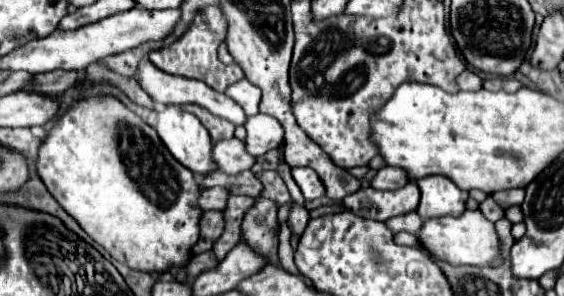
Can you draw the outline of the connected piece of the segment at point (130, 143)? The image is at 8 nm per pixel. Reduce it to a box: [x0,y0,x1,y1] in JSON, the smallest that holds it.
[35,94,201,272]

